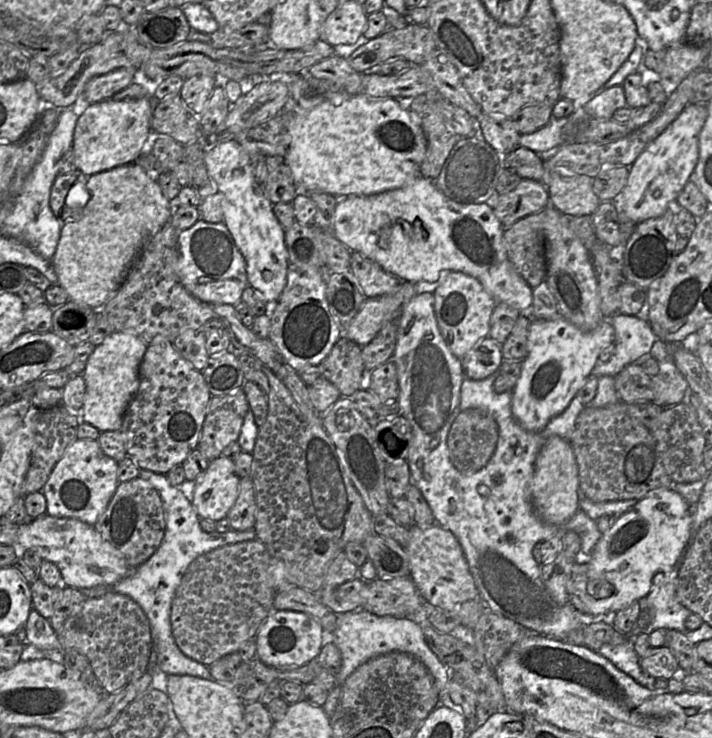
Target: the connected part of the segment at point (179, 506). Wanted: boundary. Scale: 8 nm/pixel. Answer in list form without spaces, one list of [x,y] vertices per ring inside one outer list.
[[[141,469],[139,477],[148,481],[159,493],[166,519],[164,538],[155,553],[143,564],[131,569],[131,573],[111,585],[112,591],[129,596],[147,616],[156,654],[156,667],[167,675],[190,675],[214,680],[205,666],[184,655],[175,643],[171,629],[171,608],[175,593],[189,565],[200,555],[219,547],[254,540],[256,534],[227,534],[205,532],[200,526],[200,517],[192,502],[174,486],[167,475]]]

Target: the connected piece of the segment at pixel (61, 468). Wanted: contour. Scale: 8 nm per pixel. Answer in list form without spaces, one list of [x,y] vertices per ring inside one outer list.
[[[76,439],[53,468],[42,489],[47,501],[46,514],[57,518],[76,518],[95,525],[106,511],[118,484],[118,462],[105,455],[98,440]]]

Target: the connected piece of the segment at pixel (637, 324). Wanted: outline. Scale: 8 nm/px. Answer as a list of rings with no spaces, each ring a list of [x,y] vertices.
[[[616,314],[611,323],[615,333],[615,353],[607,362],[597,360],[592,372],[597,377],[614,377],[632,363],[642,366],[658,339],[649,322],[636,315]]]

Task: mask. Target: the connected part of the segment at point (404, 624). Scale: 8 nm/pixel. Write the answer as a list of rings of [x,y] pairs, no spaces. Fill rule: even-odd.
[[[364,609],[336,615],[337,628],[334,631],[334,643],[342,654],[342,668],[340,673],[335,675],[337,686],[329,692],[327,700],[322,706],[329,719],[335,713],[346,679],[362,664],[390,652],[405,652],[418,658],[433,675],[439,690],[439,703],[441,703],[443,693],[446,693],[447,689],[449,692],[451,671],[429,648],[424,638],[423,629],[419,624],[407,618],[377,616]]]

